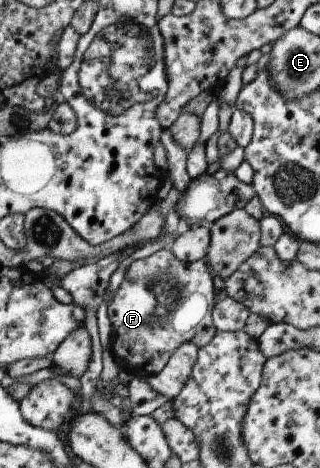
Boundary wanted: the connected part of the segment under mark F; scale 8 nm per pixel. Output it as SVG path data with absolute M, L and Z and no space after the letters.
M169 247L131 262L115 295L106 303L107 317L111 322L109 349L119 369L125 370L131 377L147 378L161 371L175 349L184 342L192 342L199 347L211 341L217 333L210 317L215 297L213 276L205 261L178 261L170 253Z

